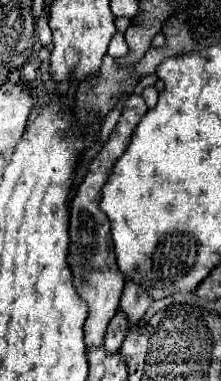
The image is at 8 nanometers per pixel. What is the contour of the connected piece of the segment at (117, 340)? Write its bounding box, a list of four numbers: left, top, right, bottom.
[104,310,130,352]

